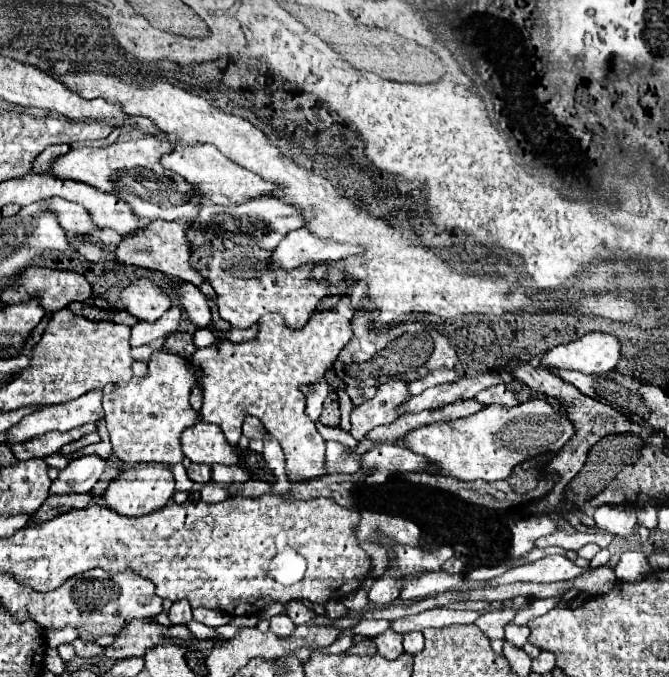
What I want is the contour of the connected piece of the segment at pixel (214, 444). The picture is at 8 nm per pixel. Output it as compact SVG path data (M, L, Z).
M197 423L183 431L181 437L183 453L193 463L207 463L207 465L237 465L241 453L235 445L231 445L221 427L209 423Z

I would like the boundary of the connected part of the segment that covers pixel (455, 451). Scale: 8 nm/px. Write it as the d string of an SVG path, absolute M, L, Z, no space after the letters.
M547 399L525 401L515 407L489 405L475 415L433 423L409 433L409 449L425 455L439 467L439 475L461 481L499 481L513 473L513 467L547 451L557 453L575 429L571 419Z

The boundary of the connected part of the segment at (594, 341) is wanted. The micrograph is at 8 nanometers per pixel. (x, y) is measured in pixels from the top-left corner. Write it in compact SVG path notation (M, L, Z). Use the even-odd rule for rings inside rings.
M591 331L577 341L557 345L543 355L541 365L573 369L581 373L607 373L621 359L621 345L615 335Z

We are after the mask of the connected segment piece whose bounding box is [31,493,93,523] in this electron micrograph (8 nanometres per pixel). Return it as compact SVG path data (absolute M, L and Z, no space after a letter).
M85 493L85 495L49 495L45 499L45 503L37 509L35 513L35 519L31 523L39 523L39 521L49 521L65 511L71 511L71 509L85 509L93 499L93 493Z

